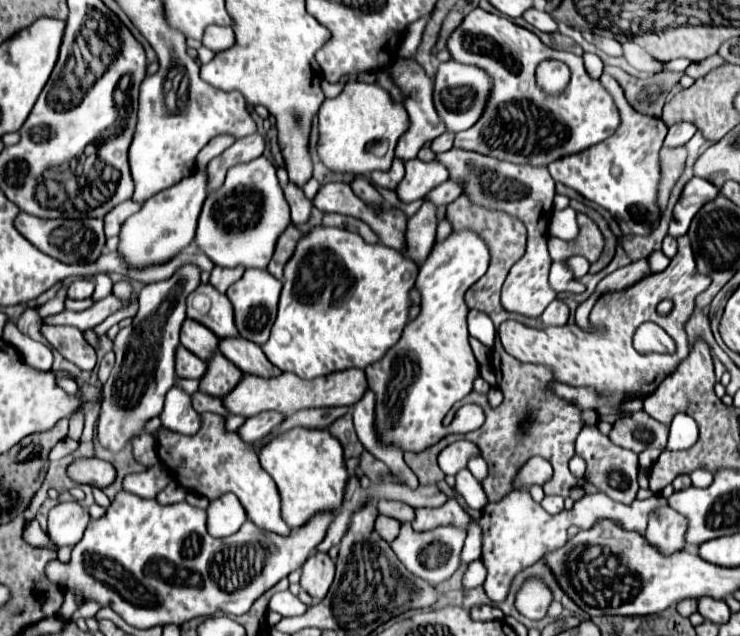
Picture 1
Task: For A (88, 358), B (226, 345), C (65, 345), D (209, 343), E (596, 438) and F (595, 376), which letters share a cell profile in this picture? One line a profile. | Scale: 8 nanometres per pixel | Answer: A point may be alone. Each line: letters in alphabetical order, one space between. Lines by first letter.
A C
B
D
E
F

